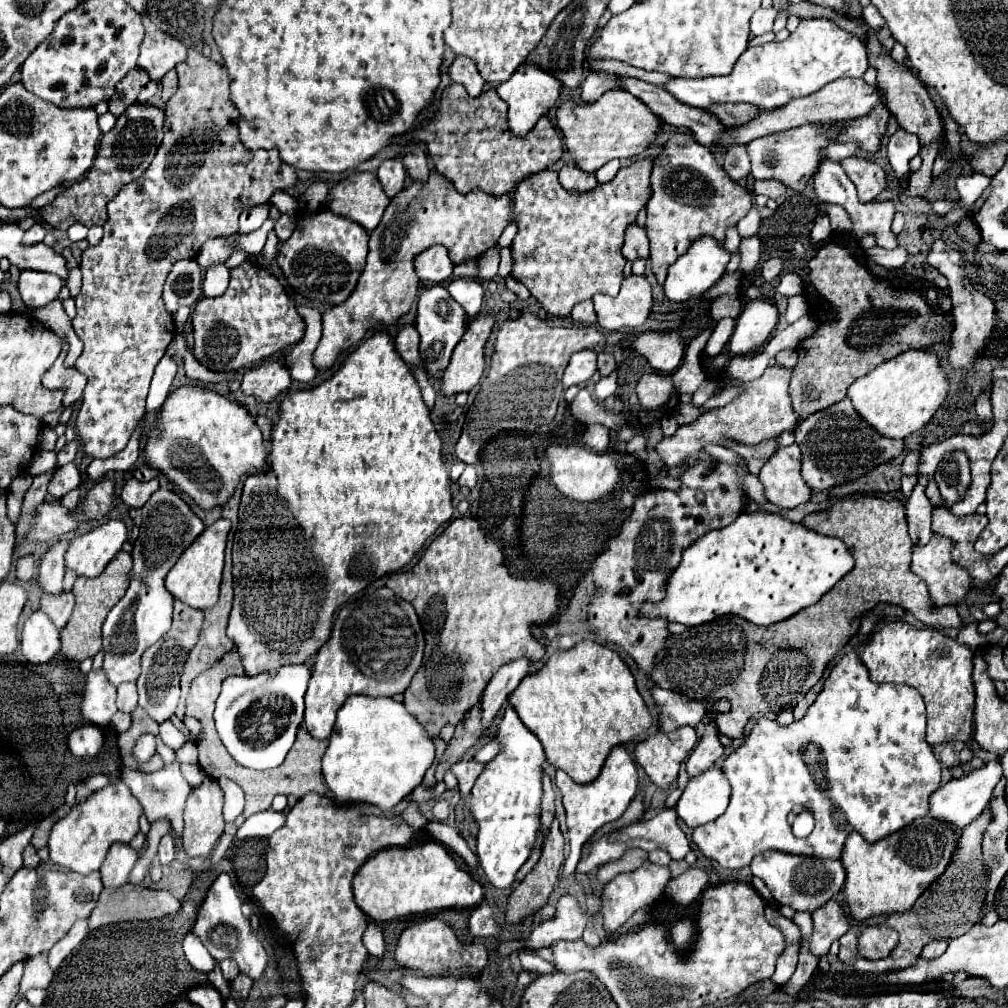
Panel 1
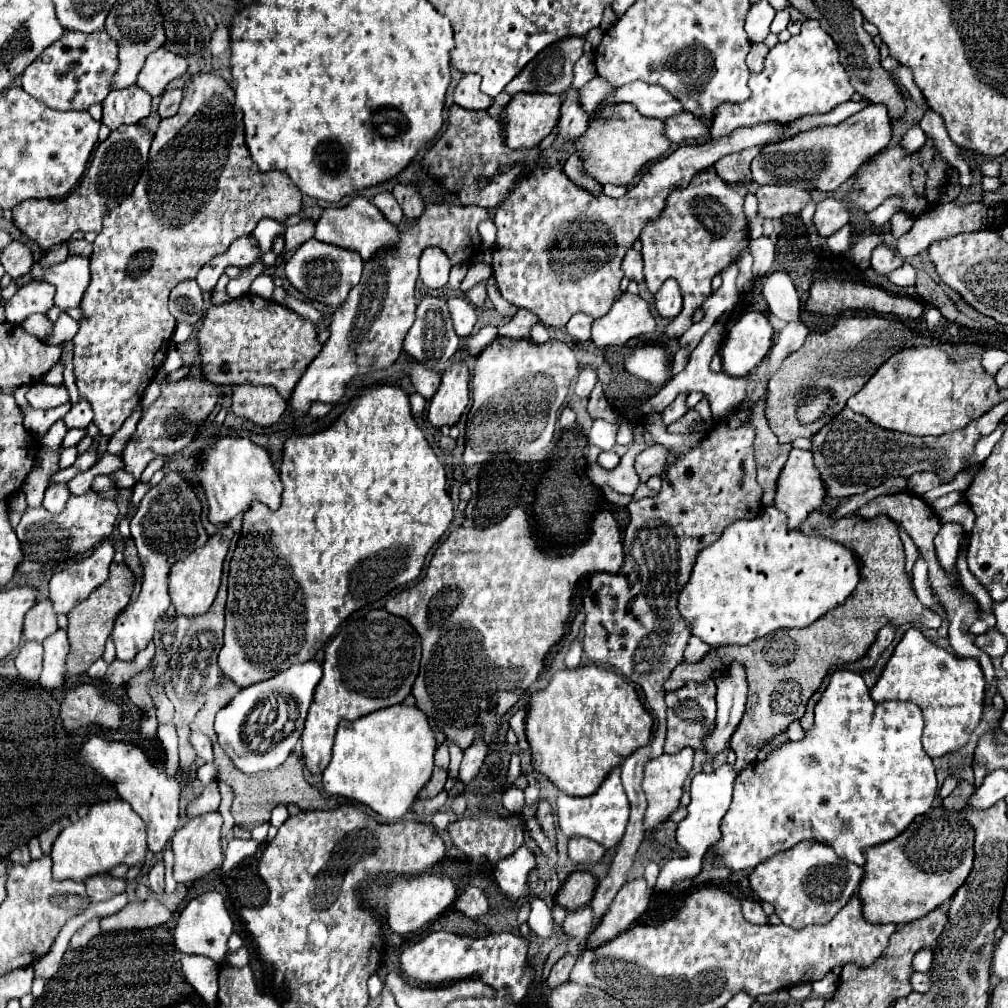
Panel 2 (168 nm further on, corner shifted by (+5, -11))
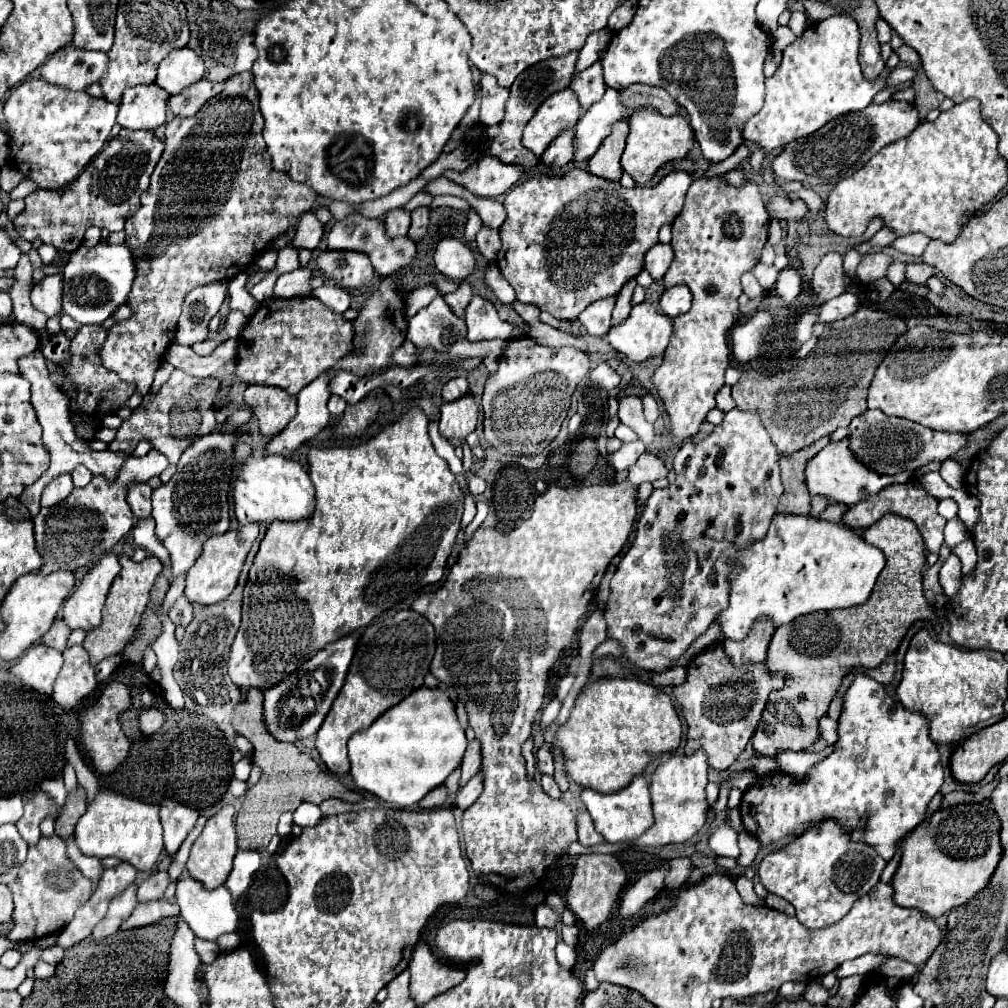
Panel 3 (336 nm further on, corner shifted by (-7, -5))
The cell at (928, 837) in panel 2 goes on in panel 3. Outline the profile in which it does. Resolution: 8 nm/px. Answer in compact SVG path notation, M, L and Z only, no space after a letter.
M988 801L934 811L930 819L924 819L898 845L902 859L892 877L892 901L900 907L918 909L932 919L964 905L976 891L988 885L996 869L1000 859L998 833L1000 821Z

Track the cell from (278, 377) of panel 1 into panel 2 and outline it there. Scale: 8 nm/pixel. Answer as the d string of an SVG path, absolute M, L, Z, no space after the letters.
M236 385L232 395L232 413L258 427L272 427L286 411L286 401L272 387Z

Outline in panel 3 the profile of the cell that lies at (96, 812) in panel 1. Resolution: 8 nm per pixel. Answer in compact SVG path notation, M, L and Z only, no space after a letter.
M99 787L96 799L88 805L86 813L74 827L74 843L84 855L94 855L98 859L118 857L134 865L138 871L152 871L164 849L158 807L122 797L122 793L112 789Z

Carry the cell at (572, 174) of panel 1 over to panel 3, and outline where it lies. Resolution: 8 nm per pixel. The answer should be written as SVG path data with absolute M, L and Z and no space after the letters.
M626 121L616 123L612 127L610 137L604 139L600 149L588 159L588 171L596 177L608 179L608 181L620 181L622 167L620 167L620 155L624 151L624 143L628 137L628 125Z

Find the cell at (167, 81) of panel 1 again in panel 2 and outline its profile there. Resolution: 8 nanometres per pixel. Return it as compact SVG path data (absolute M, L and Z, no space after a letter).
M170 89L170 91L166 91L164 95L162 95L162 99L160 99L160 105L158 105L158 113L160 113L160 117L164 119L164 117L172 117L172 115L176 115L178 113L178 107L180 107L180 103L182 103L182 91L180 89Z

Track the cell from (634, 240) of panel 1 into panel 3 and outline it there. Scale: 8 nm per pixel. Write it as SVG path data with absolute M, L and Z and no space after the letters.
M656 243L644 255L644 269L652 275L652 279L660 281L664 277L664 273L668 271L670 261L672 261L672 247L664 245L664 243Z

